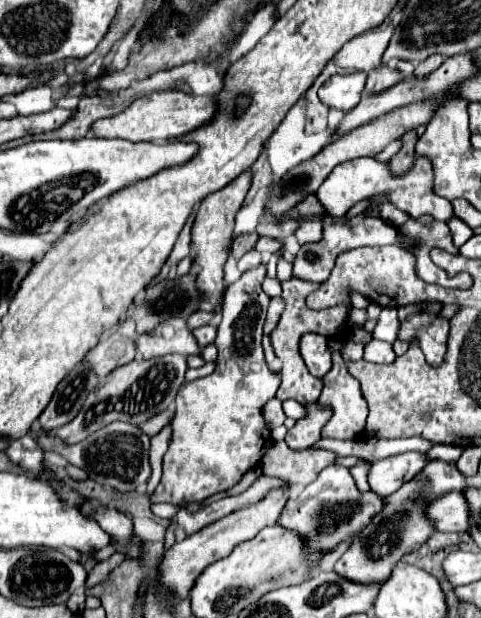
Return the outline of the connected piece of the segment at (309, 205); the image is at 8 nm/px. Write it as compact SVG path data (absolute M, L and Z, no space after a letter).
M313 195L313 197L307 197L301 205L297 205L295 217L297 217L297 215L325 215L325 211L317 205L317 199L315 199L315 195Z

